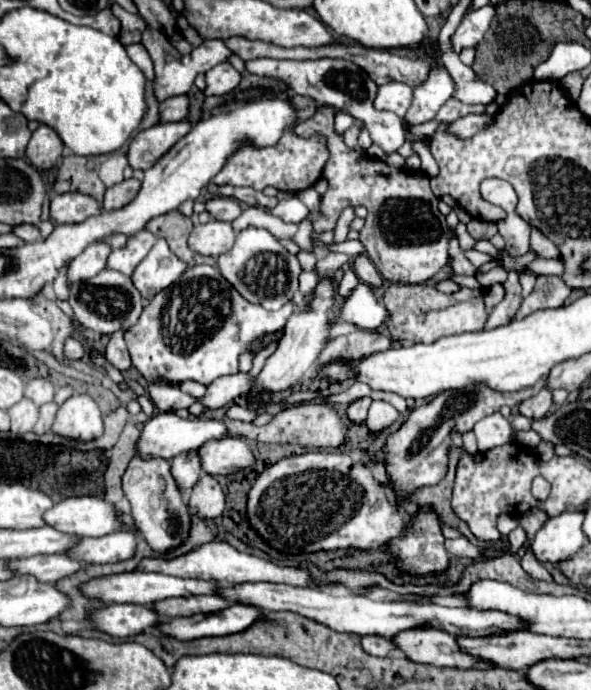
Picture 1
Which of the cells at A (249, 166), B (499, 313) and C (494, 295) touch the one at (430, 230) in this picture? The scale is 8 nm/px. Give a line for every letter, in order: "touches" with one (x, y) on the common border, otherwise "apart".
A: touches (326, 145)
B: apart
C: apart

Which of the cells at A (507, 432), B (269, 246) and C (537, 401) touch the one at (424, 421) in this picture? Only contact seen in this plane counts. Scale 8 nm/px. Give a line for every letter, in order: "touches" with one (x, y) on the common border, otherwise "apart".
A: touches (482, 418)
B: apart
C: touches (530, 397)

